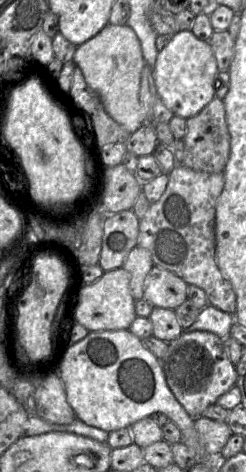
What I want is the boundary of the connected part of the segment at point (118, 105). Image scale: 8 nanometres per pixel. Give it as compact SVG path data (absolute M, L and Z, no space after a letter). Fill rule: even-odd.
M108 23L94 37L76 47L73 62L82 71L89 87L98 95L105 111L130 134L144 124L144 112L140 102L141 72L145 66L141 44L136 33L128 25Z

